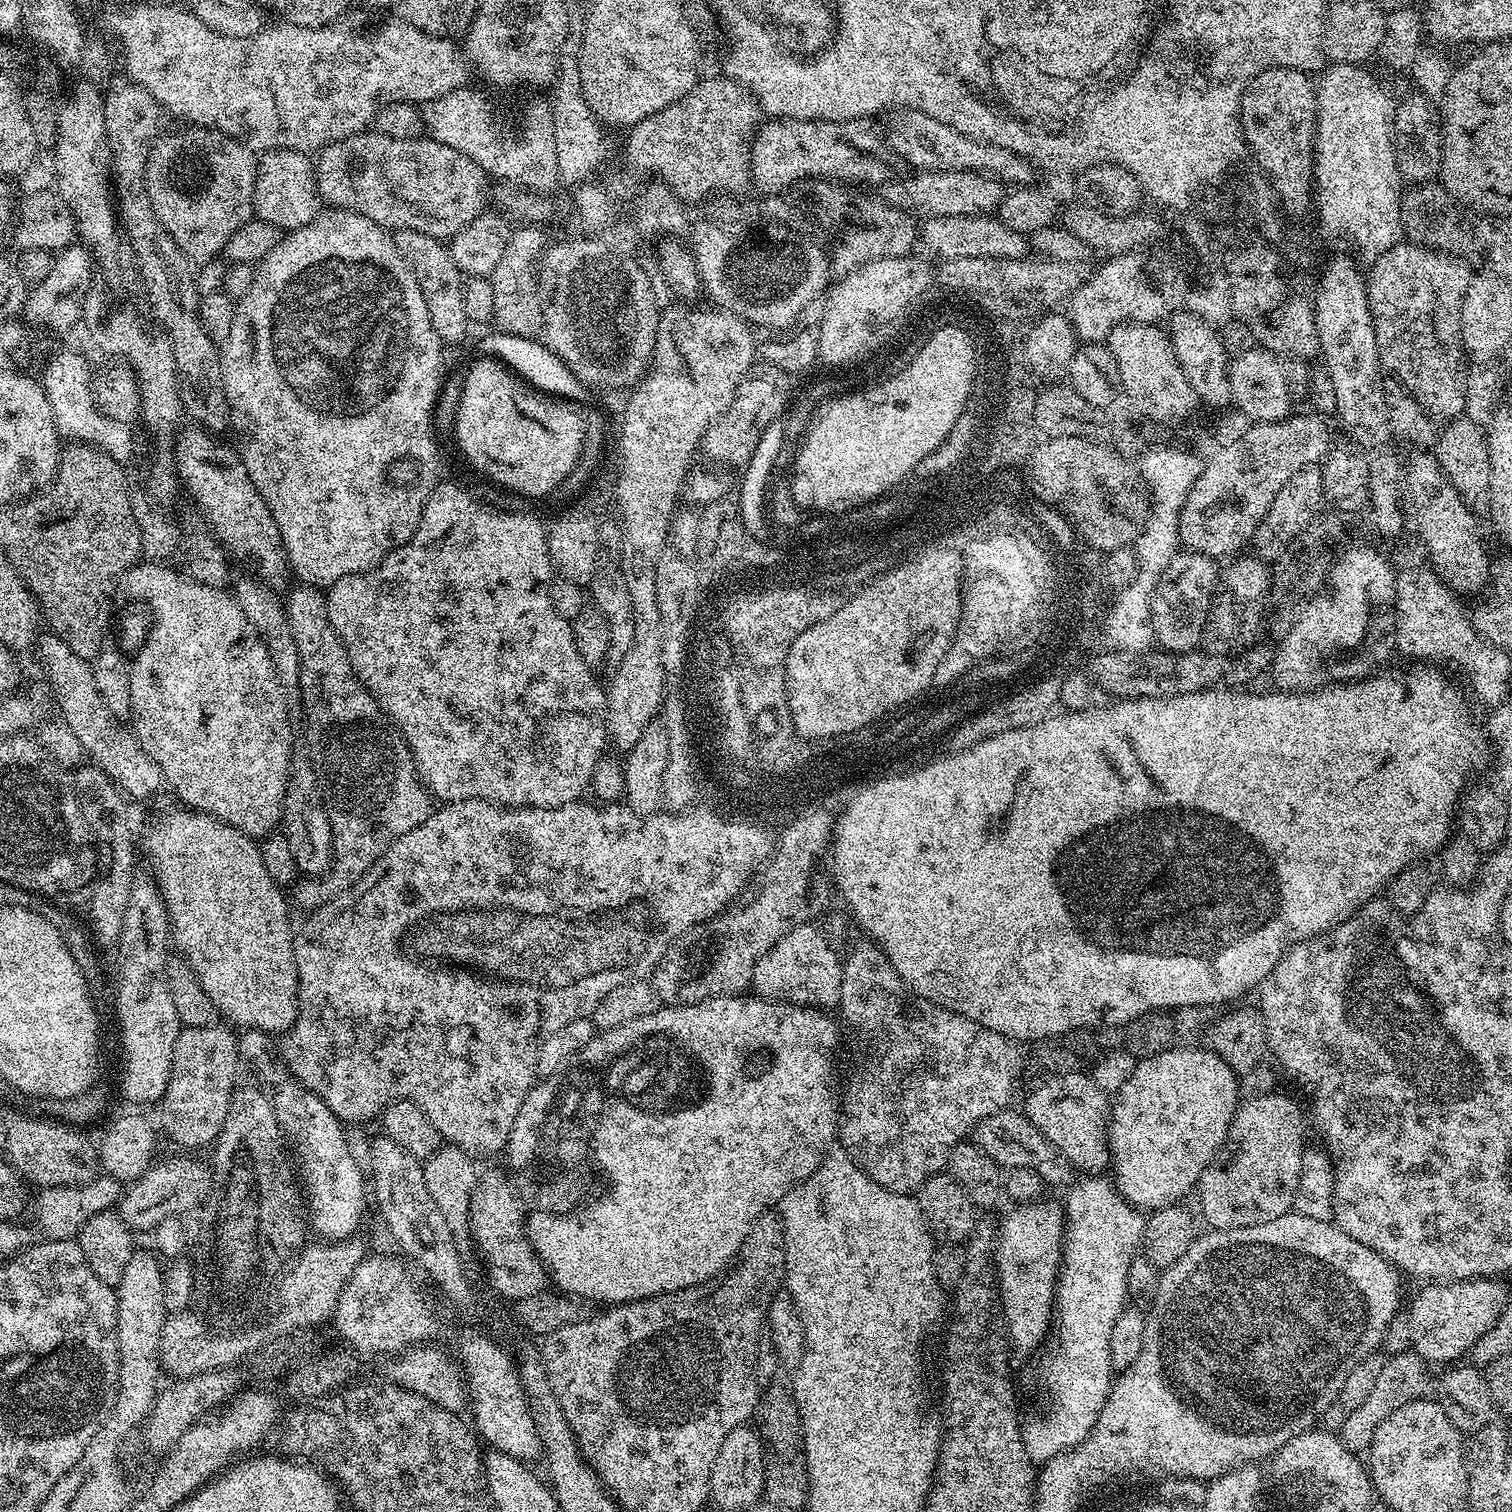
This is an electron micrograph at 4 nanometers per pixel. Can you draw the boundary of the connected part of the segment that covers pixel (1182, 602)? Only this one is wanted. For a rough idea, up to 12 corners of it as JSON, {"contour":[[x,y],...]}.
{"contour":[[1177,551],[1150,602],[1165,652],[1201,647],[1217,561]]}

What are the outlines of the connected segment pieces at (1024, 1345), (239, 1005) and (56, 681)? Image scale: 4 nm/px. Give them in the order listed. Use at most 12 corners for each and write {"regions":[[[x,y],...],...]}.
{"regions":[[[1017,1204],[996,1234],[996,1281],[1013,1349],[1054,1324],[1063,1207]],[[162,813],[171,943],[240,1030],[296,1021],[294,928],[260,844]],[[39,637],[68,732],[125,797],[165,791],[158,762],[112,715],[89,661]]]}

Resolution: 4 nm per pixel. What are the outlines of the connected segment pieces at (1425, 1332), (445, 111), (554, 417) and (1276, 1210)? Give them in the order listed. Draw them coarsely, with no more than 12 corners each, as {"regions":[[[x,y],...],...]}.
{"regions":[[[1500,1278],[1425,1283],[1411,1347],[1439,1366],[1471,1353],[1509,1303]],[[465,86],[423,105],[429,139],[489,177],[546,194],[560,182],[551,105],[526,136]],[[473,362],[456,440],[494,483],[547,497],[580,457],[571,403]],[[1282,1092],[1237,1107],[1200,1176],[1213,1229],[1293,1211],[1306,1112]]]}

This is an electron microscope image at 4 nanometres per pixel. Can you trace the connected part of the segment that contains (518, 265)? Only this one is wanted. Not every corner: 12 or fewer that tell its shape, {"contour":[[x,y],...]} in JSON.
{"contour":[[520,226],[494,266],[501,333],[544,330],[540,226]]}

